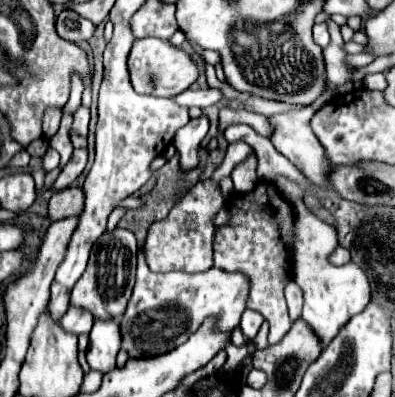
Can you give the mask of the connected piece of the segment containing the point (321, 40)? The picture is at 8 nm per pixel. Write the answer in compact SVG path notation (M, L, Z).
M316 23L314 25L314 41L320 47L326 47L330 43L330 33L328 33L328 25L326 23Z

